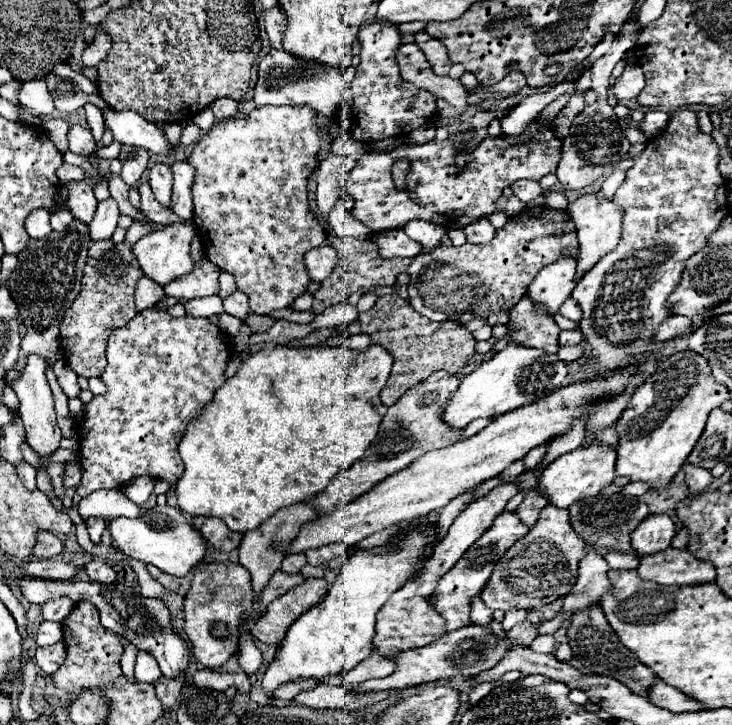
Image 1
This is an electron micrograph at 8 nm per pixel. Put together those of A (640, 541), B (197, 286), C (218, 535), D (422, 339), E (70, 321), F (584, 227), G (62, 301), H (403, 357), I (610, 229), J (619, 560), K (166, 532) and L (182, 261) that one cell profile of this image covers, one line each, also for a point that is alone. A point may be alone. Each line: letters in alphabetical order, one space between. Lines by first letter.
A
B
C
D H
E
F I
G
J
K
L

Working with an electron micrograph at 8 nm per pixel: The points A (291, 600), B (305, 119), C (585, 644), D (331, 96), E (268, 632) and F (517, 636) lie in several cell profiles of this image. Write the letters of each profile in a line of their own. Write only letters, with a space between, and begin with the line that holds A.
A E
B
C
D
F

